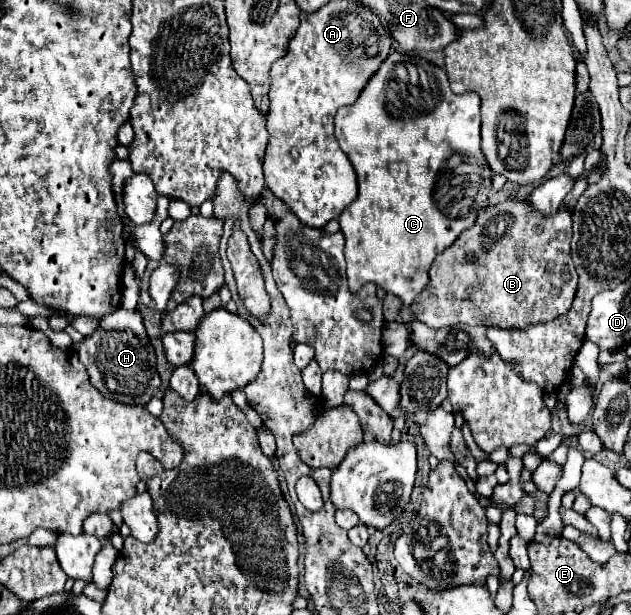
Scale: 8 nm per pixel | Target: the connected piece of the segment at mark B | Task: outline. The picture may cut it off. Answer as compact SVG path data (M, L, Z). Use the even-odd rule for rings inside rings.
M513 199L487 207L471 229L437 255L429 283L411 303L411 313L433 329L457 323L523 329L527 323L555 319L569 311L577 287L569 243L571 211L563 207L551 219L531 215L527 203Z

